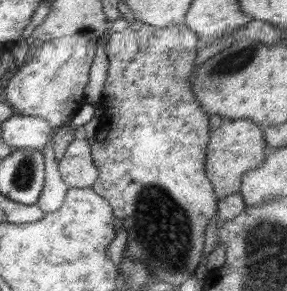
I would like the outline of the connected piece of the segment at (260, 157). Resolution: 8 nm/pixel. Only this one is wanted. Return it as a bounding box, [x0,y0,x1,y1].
[204,119,267,201]

